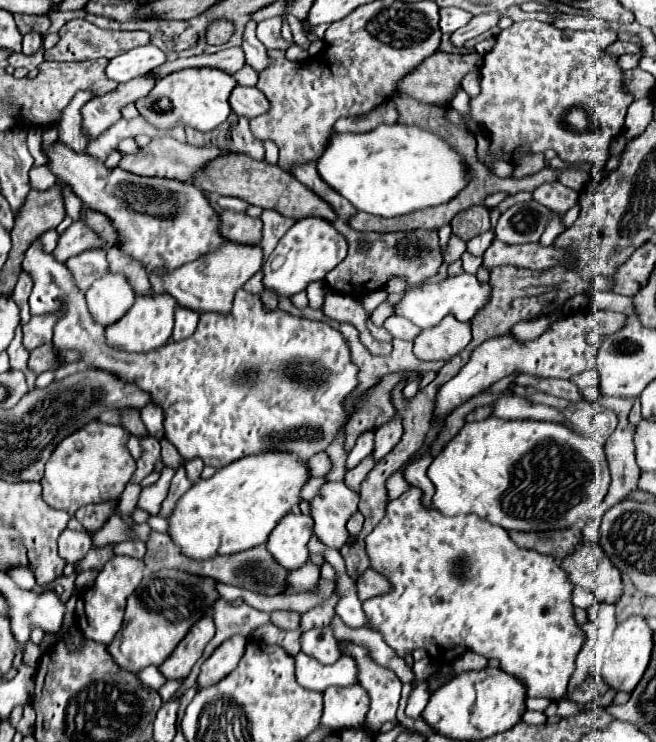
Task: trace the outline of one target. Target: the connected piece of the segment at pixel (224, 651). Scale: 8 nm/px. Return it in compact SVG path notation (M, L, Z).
M240 636L238 638L228 638L226 642L222 642L222 646L218 646L212 656L202 664L200 668L200 676L198 676L198 688L204 686L212 686L216 682L220 682L224 676L228 676L240 662L244 648L246 648L248 638Z

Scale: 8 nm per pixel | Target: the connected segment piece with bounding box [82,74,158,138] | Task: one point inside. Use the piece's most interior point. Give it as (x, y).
(99, 114)

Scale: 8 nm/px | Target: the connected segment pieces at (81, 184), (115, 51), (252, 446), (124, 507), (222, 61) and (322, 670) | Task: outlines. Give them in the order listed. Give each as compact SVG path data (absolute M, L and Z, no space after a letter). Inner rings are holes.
M60 142L52 144L48 160L48 168L70 188L74 186L76 176L78 190L72 192L86 206L106 214L114 222L122 236L120 248L132 258L140 260L146 270L174 270L226 242L220 234L216 234L220 224L218 214L210 208L204 192L198 190L194 184L166 178L142 178L124 172L122 168L108 170L100 160L84 152L76 154Z
M72 20L62 26L60 42L44 52L44 60L96 60L96 58L114 58L122 52L128 52L136 46L144 46L150 42L148 32L116 32L116 30L102 30L86 20Z
M36 240L28 248L22 266L32 274L34 280L34 288L30 294L30 312L60 314L54 326L54 346L78 350L84 362L92 364L94 368L108 370L128 382L134 382L144 392L148 392L152 396L152 402L164 408L166 438L178 448L184 460L202 458L206 466L222 468L250 454L282 450L298 454L298 458L306 462L308 458L318 452L324 452L332 444L342 424L350 416L350 412L346 410L346 398L352 396L358 388L358 368L350 358L350 348L342 334L324 322L306 322L304 318L296 318L282 310L266 312L258 296L252 296L246 290L238 290L230 314L200 314L198 328L190 338L180 342L168 342L158 350L150 350L150 354L130 354L106 346L102 326L98 326L94 318L90 318L84 294L82 290L76 290L70 270L60 264L52 254L44 254L40 240ZM306 364L314 364L324 370L326 380L318 382L322 378L322 372Z
M130 481L126 486L127 487L125 487L123 493L120 496L118 510L121 513L121 518L128 525L133 526L135 523L132 518L130 518L130 514L135 510L135 505L142 488L139 484L135 484L132 481Z
M228 48L224 52L216 52L216 54L202 54L202 56L190 56L190 58L178 58L172 62L164 62L158 70L154 70L160 78L166 74L172 74L176 70L182 68L200 68L200 66L208 66L208 68L222 68L228 74L236 74L242 66L244 66L244 52L242 48Z
M298 652L294 658L296 658L298 684L308 688L308 690L324 692L328 686L352 686L352 684L356 684L356 664L348 656L342 656L332 666L324 666L304 652Z

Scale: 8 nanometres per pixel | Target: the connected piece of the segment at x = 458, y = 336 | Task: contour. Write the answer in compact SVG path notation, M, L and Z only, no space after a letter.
M454 316L442 318L434 328L426 328L414 340L414 354L420 360L450 360L472 340L470 324L458 322Z

